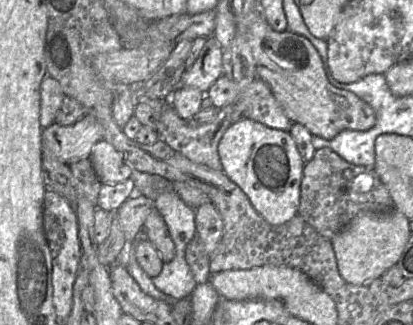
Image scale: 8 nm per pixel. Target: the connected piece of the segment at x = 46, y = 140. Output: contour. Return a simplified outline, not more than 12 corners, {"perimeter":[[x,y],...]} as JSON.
{"perimeter":[[90,113],[42,130],[42,154],[67,165],[90,159],[104,129]]}

